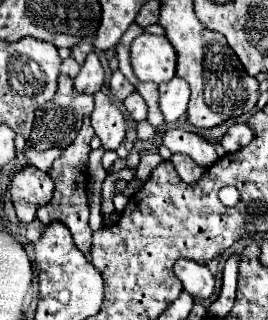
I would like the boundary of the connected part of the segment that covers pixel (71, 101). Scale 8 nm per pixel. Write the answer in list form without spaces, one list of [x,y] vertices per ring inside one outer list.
[[[60,74],[60,78],[58,78],[58,90],[56,90],[54,98],[52,98],[44,108],[36,110],[34,128],[32,128],[32,132],[30,132],[30,142],[28,142],[28,146],[34,148],[36,152],[48,150],[48,148],[52,148],[52,146],[66,148],[66,146],[68,146],[68,134],[78,134],[84,116],[90,116],[90,114],[92,114],[92,108],[94,108],[92,96],[90,96],[90,94],[80,94],[80,92],[76,92],[74,86],[72,86],[72,78]]]

